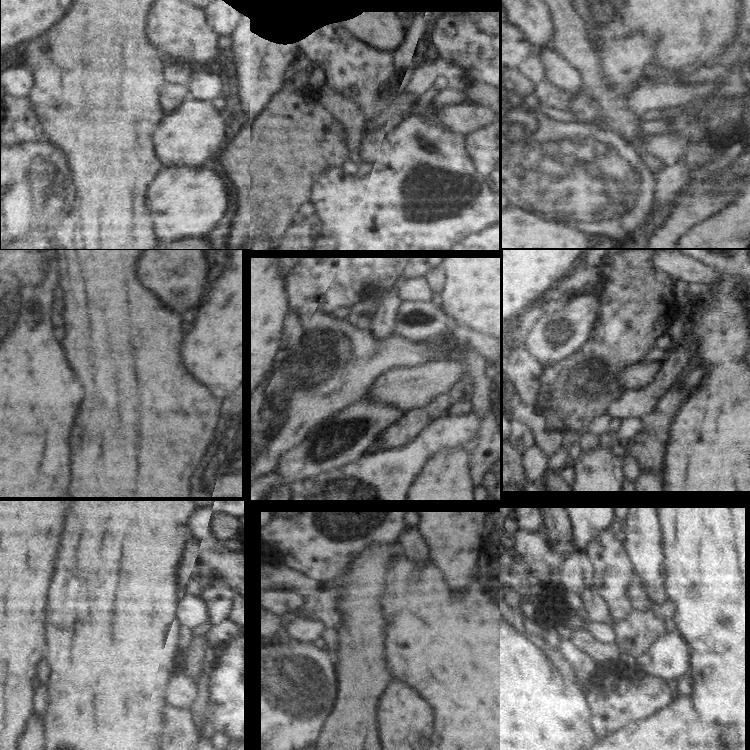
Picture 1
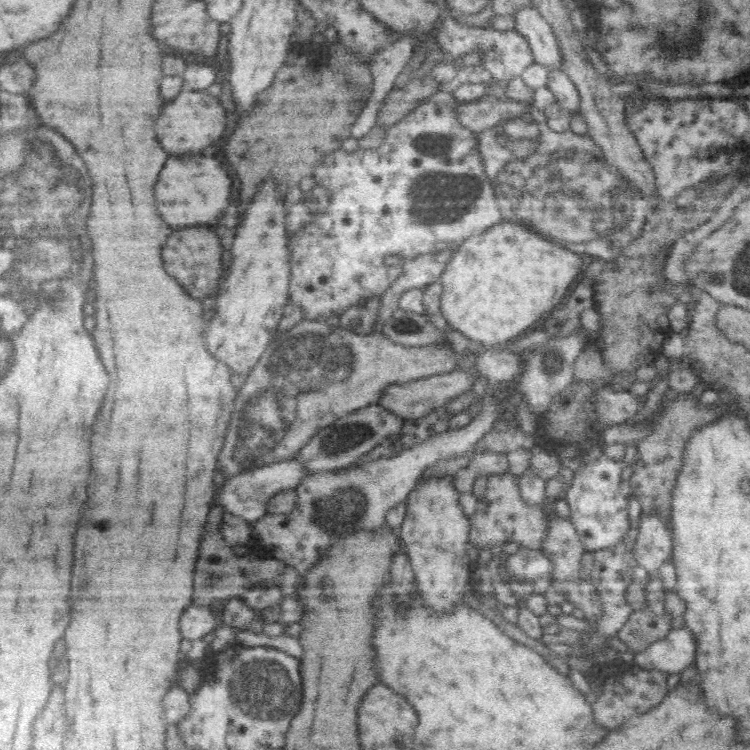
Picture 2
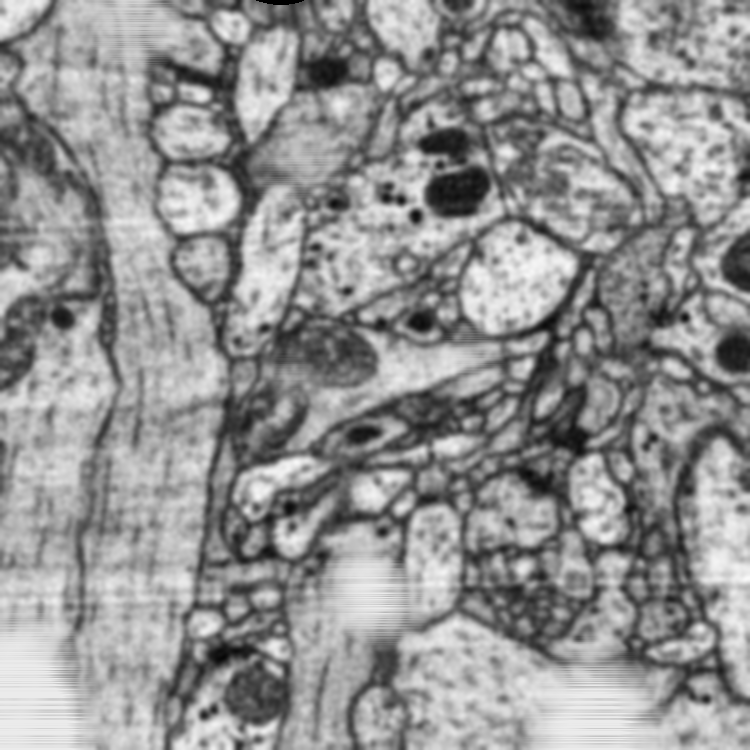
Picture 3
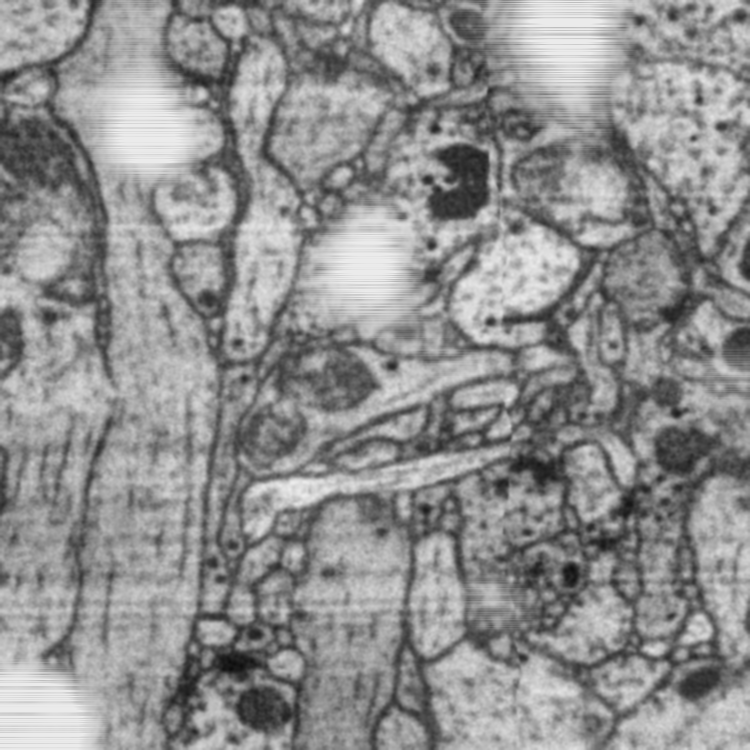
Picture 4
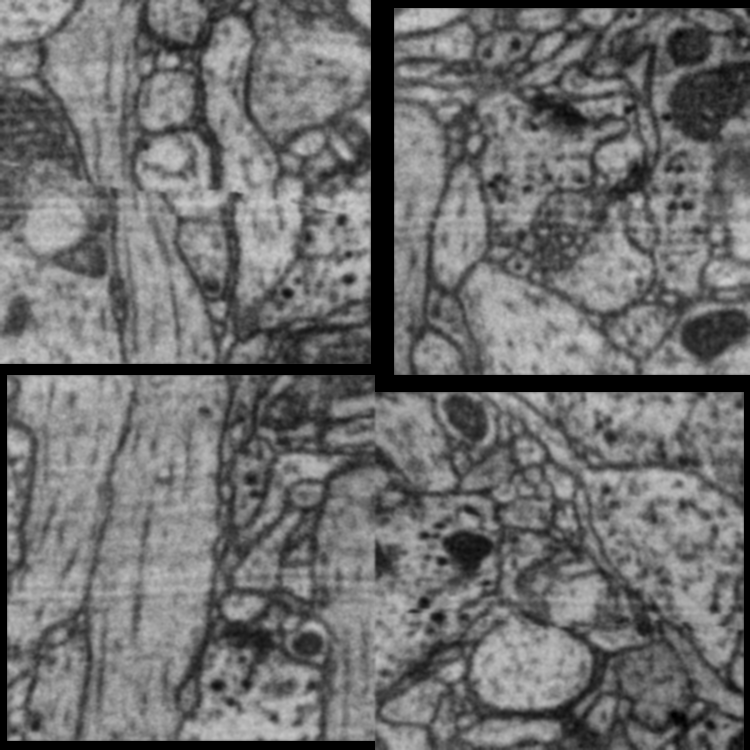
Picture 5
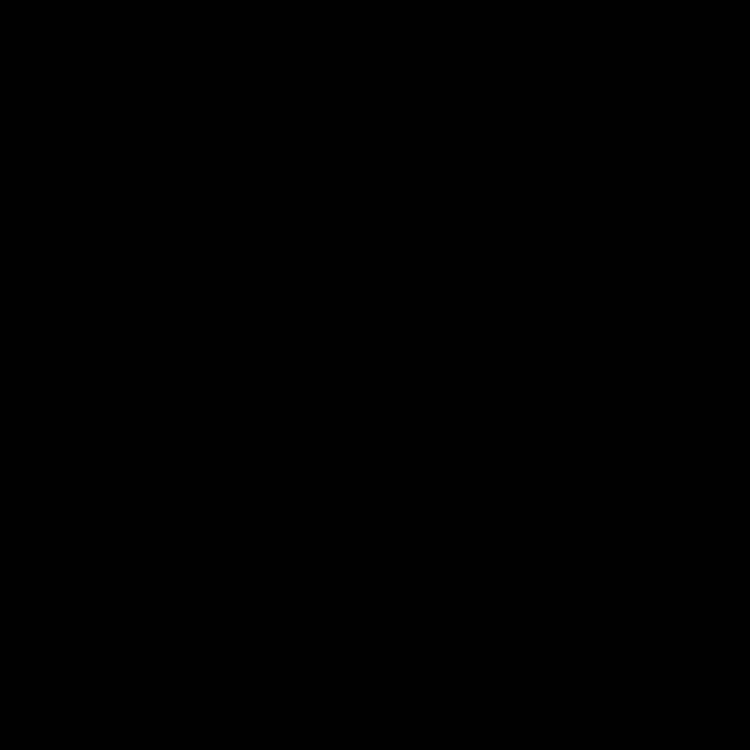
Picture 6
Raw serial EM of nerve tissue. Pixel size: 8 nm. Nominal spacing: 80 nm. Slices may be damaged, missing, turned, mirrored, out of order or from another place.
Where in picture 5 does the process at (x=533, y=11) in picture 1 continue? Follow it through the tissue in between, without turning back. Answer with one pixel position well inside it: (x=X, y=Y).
(x=563, y=486)

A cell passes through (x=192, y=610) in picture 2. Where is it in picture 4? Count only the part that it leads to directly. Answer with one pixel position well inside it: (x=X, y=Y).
(x=218, y=633)

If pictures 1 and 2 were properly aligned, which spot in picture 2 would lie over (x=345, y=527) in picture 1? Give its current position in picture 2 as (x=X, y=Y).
(x=330, y=521)

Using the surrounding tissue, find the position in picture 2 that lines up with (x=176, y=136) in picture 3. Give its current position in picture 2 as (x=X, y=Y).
(x=179, y=126)

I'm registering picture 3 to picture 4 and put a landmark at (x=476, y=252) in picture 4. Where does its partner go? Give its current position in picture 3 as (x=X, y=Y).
(x=484, y=238)

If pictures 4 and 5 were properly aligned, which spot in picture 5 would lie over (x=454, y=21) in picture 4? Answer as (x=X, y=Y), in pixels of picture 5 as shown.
(x=445, y=403)

